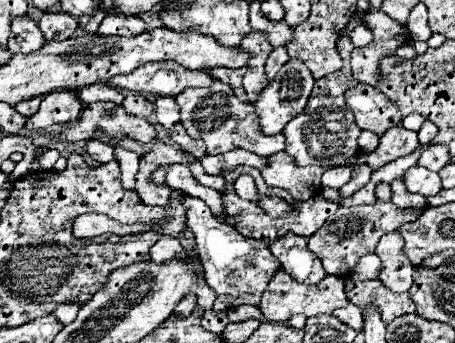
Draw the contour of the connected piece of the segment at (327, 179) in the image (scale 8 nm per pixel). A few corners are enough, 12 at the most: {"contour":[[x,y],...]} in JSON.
{"contour":[[352,167],[326,169],[322,187],[340,189]]}

